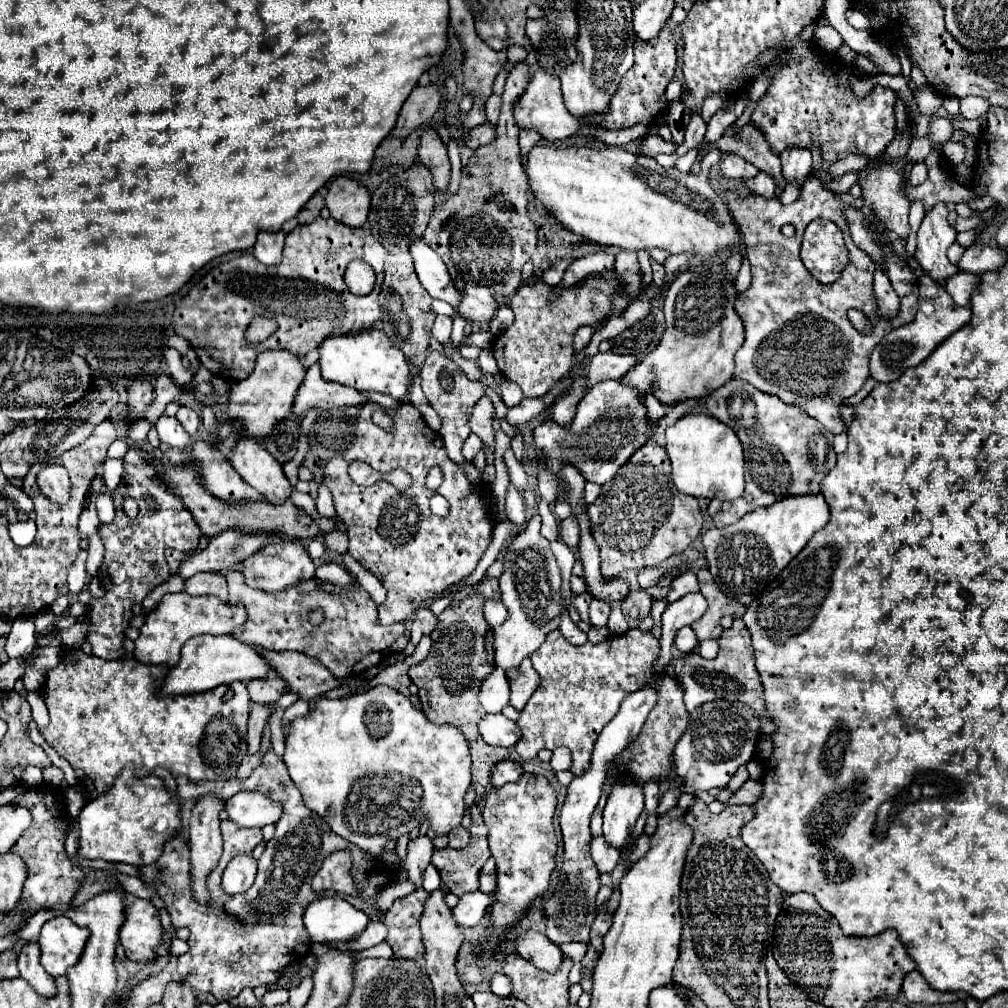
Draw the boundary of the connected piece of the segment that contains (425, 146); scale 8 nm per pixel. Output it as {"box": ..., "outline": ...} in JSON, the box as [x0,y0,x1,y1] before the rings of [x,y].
{"box":[419,128,451,190],"outline":[[[427,128],[421,136],[419,160],[431,168],[435,188],[445,190],[447,182],[449,182],[449,170],[451,170],[449,156],[447,156],[447,146],[443,144],[441,136],[431,128]]]}

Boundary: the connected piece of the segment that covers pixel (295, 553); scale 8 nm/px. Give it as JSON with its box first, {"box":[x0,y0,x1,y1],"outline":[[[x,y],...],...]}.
{"box":[241,540,315,592],"outline":[[[279,540],[279,542],[267,544],[259,552],[255,552],[247,560],[243,560],[241,572],[245,576],[245,582],[251,588],[259,588],[263,592],[281,592],[281,590],[291,588],[293,584],[299,584],[303,580],[311,580],[315,576],[315,564],[299,542]]]}

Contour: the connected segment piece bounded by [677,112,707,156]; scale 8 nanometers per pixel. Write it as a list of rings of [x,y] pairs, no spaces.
[[[693,112],[693,114],[691,114],[691,122],[689,122],[689,126],[687,126],[687,130],[685,130],[685,142],[677,148],[677,154],[681,156],[681,154],[685,154],[687,150],[697,148],[697,146],[703,142],[705,132],[707,132],[707,122],[703,120],[703,116],[701,116],[699,112]]]

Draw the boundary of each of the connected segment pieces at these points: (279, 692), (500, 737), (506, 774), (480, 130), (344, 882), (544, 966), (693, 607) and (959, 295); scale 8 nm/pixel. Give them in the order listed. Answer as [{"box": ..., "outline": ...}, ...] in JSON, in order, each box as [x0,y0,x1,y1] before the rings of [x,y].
[{"box":[247,676,287,704],"outline":[[[267,676],[267,680],[247,682],[247,690],[253,702],[273,704],[287,692],[287,684],[279,676]]]},{"box":[479,714,519,748],"outline":[[[487,714],[479,722],[479,732],[487,744],[511,748],[519,742],[519,726],[503,714]]]},{"box":[491,760,521,788],"outline":[[[503,760],[493,768],[491,774],[491,784],[495,788],[501,788],[507,782],[515,782],[521,776],[521,770],[515,770],[515,762],[513,760]]]},{"box":[463,122,497,150],"outline":[[[485,122],[485,124],[469,130],[467,134],[463,134],[463,140],[465,140],[465,144],[467,144],[469,148],[475,150],[477,146],[483,146],[483,144],[489,144],[491,140],[495,140],[495,128],[497,128],[497,126]]]},{"box":[313,854,357,896],"outline":[[[349,854],[327,856],[321,870],[313,878],[313,890],[335,890],[341,894],[355,896],[357,890],[351,878],[351,856]]]},{"box":[517,930,563,972],"outline":[[[527,930],[517,936],[517,952],[521,958],[535,964],[539,970],[555,972],[563,964],[563,952],[545,934]]]},{"box":[655,592,707,672],"outline":[[[691,592],[667,606],[667,610],[663,612],[663,636],[659,640],[661,654],[659,660],[655,662],[655,672],[665,672],[667,666],[671,664],[673,660],[671,646],[673,646],[675,632],[683,626],[695,624],[695,620],[699,620],[705,610],[707,610],[707,600],[701,592]]]},{"box":[945,272,979,306],"outline":[[[959,272],[951,278],[947,278],[945,288],[951,294],[951,298],[959,304],[959,306],[967,306],[971,300],[971,294],[977,290],[979,286],[979,276],[977,274],[969,274],[969,272]]]}]

